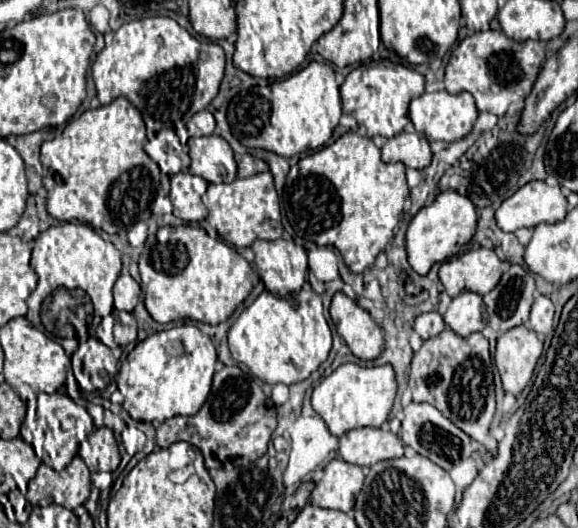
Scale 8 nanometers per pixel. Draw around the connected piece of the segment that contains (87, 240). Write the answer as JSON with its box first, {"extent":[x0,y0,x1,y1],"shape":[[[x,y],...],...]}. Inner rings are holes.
{"extent":[27,222,121,328],"shape":[[[67,222],[67,224],[59,224],[55,228],[49,228],[47,232],[43,232],[43,236],[39,236],[33,242],[31,268],[39,276],[39,284],[27,300],[27,306],[29,306],[27,320],[33,326],[43,328],[41,326],[41,312],[39,312],[41,304],[59,286],[69,288],[69,290],[73,290],[73,288],[85,290],[91,296],[95,314],[101,318],[109,316],[113,312],[111,288],[121,272],[121,254],[117,252],[117,248],[111,242],[103,240],[91,226]]]}

